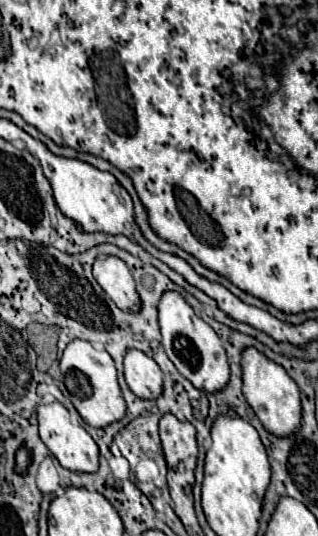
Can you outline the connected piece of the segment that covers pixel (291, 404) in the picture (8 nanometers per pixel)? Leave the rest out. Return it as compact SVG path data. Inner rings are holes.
M254 346L244 348L240 364L242 364L242 380L244 380L242 392L248 404L252 406L252 410L256 412L258 420L264 424L264 428L274 436L288 436L296 432L300 424L300 412L302 412L300 390L296 382L288 376L288 372L280 364L270 360L264 352L256 350Z

